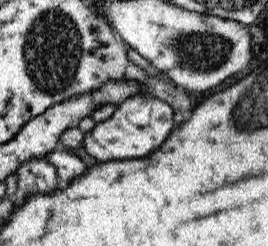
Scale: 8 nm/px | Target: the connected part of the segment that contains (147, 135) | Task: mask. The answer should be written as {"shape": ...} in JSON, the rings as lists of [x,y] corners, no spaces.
{"shape":[[[137,94],[123,100],[109,119],[96,124],[84,134],[83,149],[97,161],[145,157],[157,147],[173,129],[174,109],[167,102],[149,94]]]}

